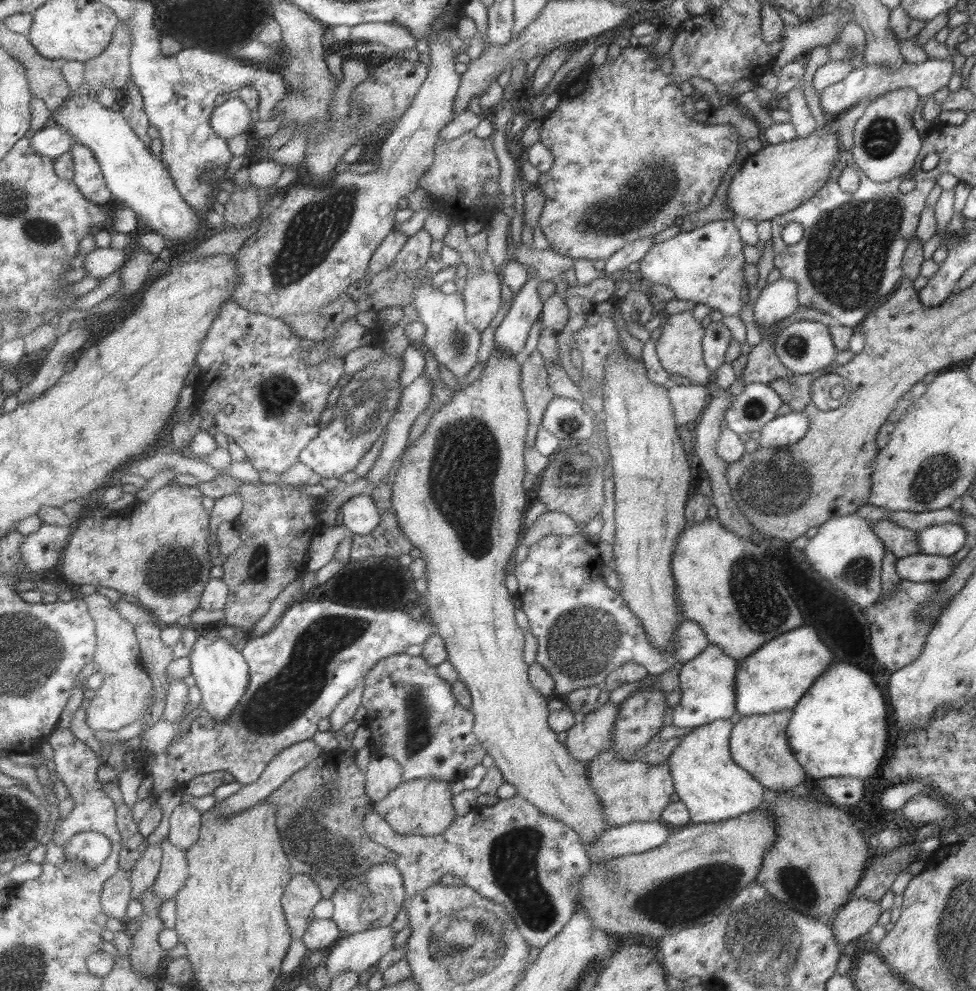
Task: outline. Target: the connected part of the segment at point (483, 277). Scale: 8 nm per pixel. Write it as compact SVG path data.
M489 270L479 274L466 275L466 283L460 295L464 302L464 317L466 322L472 324L480 333L497 316L502 298L500 297L500 276L497 271Z

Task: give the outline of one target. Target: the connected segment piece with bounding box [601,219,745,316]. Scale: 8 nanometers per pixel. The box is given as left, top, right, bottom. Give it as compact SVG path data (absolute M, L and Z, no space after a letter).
M736 219L711 221L699 228L680 231L674 238L654 246L653 238L637 239L606 258L601 273L609 276L615 270L627 268L631 262L639 262L643 283L667 286L677 300L706 304L725 316L739 315L742 307L739 290L744 282L745 262L737 225Z

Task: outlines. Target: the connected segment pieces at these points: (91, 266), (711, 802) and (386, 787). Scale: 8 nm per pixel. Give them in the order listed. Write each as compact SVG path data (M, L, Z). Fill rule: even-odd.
M133 247L123 250L113 248L97 248L86 258L84 269L87 276L93 278L107 278L110 274L119 273L120 268L130 257Z
M715 720L694 727L678 740L666 760L673 790L688 810L691 823L713 823L751 812L763 802L763 786L732 761L730 720Z
M371 757L364 771L364 787L373 803L383 800L401 782L402 768L392 758Z

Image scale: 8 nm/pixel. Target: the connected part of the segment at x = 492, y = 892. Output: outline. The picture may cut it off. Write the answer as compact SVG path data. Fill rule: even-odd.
M517 793L510 798L499 799L492 806L475 804L466 814L457 815L441 834L435 836L397 834L373 809L363 815L362 827L373 842L397 855L395 869L402 876L407 897L443 880L446 874L457 876L463 885L503 906L511 915L523 940L535 948L545 946L574 914L574 906L580 897L578 882L591 868L582 838L576 830L543 814Z

